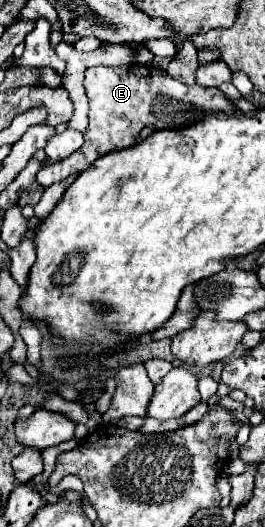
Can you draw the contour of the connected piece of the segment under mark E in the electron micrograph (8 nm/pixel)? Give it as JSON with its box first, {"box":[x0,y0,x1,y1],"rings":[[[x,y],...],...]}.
{"box":[36,63,240,187],"rings":[[[132,63],[132,65],[118,65],[118,67],[104,67],[104,65],[88,67],[84,73],[84,87],[90,99],[90,113],[88,113],[90,123],[88,129],[84,131],[86,141],[80,147],[80,151],[76,151],[68,159],[60,163],[52,163],[50,167],[42,167],[38,171],[36,181],[42,187],[50,187],[52,183],[66,179],[66,175],[74,171],[88,169],[98,157],[110,151],[120,151],[130,147],[132,139],[136,139],[138,133],[148,125],[154,125],[160,131],[182,129],[210,115],[240,113],[240,109],[220,89],[184,85],[152,65]]]}

